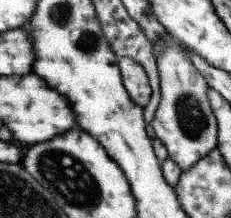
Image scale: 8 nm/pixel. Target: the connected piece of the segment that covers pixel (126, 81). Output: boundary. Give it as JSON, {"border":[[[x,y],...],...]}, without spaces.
{"border":[[[128,57],[118,58],[118,68],[123,87],[130,100],[143,107],[150,98],[150,85],[144,69]]]}

